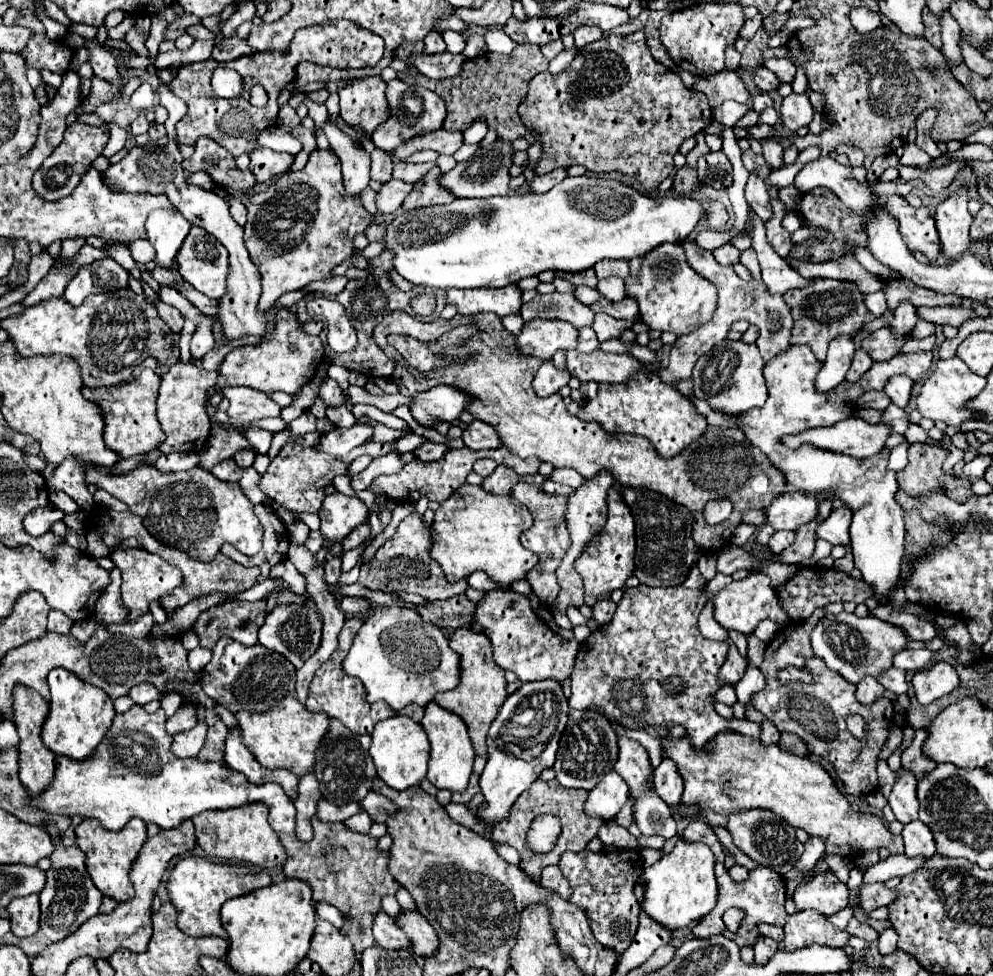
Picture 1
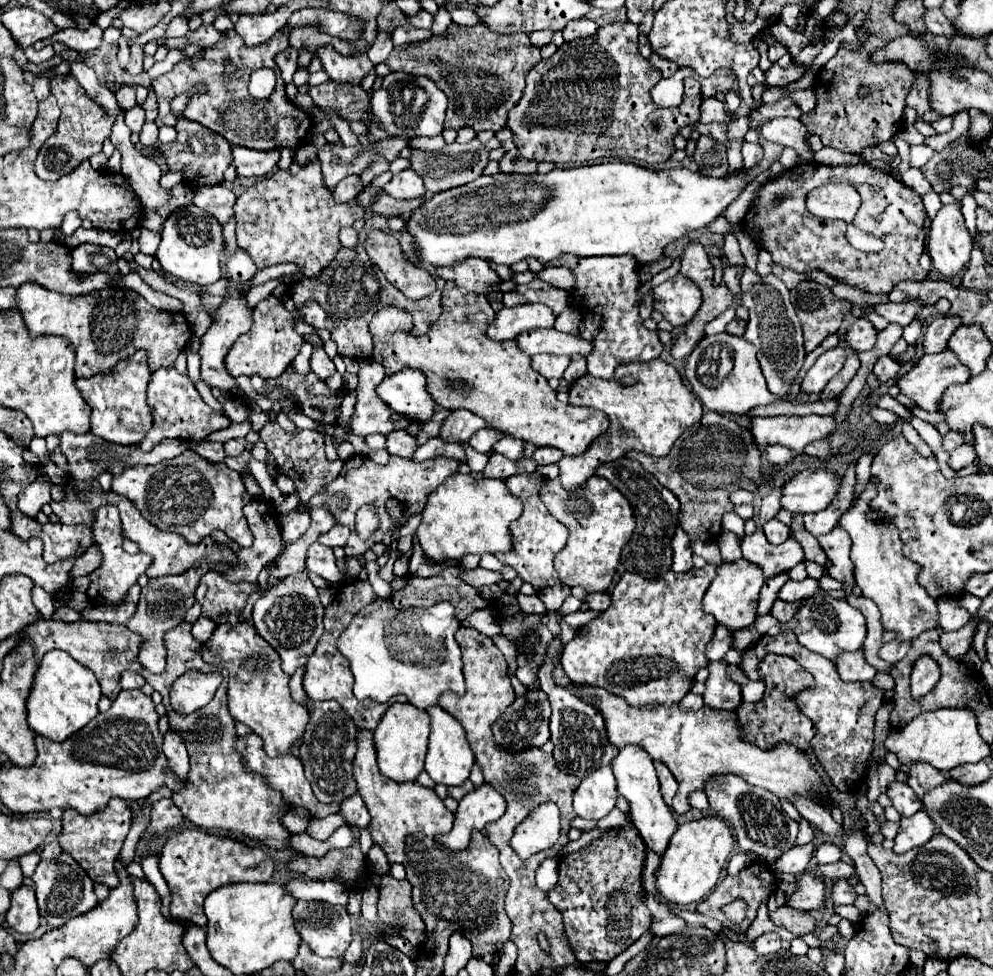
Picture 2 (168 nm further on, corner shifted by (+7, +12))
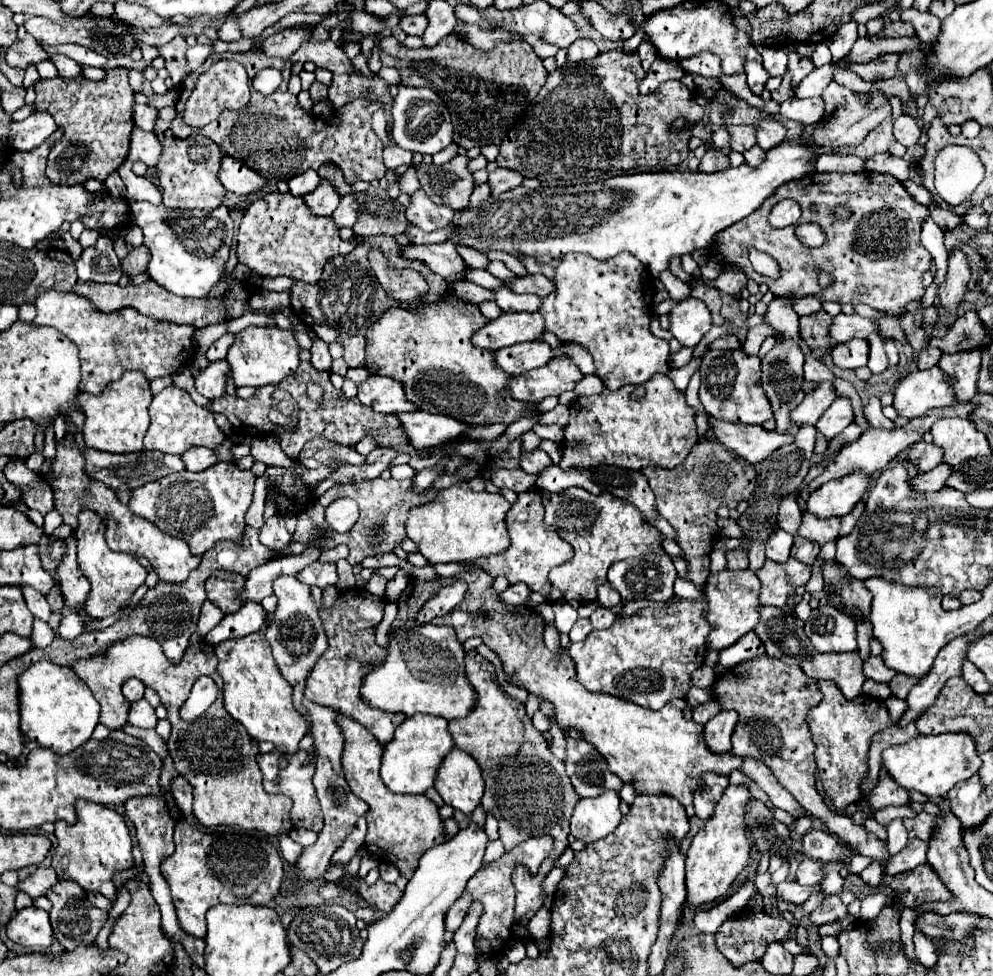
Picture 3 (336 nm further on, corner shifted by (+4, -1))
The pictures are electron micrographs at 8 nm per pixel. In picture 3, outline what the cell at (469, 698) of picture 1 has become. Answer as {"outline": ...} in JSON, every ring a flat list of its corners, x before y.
{"outline":[[476,650,466,652,466,678,476,690,476,706,466,718,450,720,448,728,454,744,468,752,482,768,482,778,486,782,482,806,492,812,500,824,498,834,506,850,512,850,524,838,538,834,554,836,554,850,546,858,536,876,530,876,524,866,516,866,512,872,512,884,516,888,516,914,512,934,516,940,528,944,534,936,528,932,530,918,542,908,542,882,546,874,554,868,554,862,568,848,570,816,574,810,574,788,564,770,564,764,550,764,556,758,548,752,546,740,532,726,526,708,516,698,510,698,496,676,496,668]]}

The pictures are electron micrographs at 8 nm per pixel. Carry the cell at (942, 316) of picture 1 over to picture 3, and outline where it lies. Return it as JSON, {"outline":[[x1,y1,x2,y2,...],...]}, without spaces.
{"outline":[[838,314,832,320,832,338,836,342,848,342,852,338,868,338,870,334,878,332,878,324,858,314]]}

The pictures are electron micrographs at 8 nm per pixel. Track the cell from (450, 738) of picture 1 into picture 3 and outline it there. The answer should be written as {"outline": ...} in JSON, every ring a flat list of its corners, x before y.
{"outline":[[454,746,436,772,434,788,446,804,470,814,476,804,480,804,484,792,484,780,478,762]]}

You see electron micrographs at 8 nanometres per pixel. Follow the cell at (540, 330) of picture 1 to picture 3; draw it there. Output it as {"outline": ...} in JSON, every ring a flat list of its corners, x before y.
{"outline":[[516,312,516,314,502,314,496,320,490,320,488,326,476,332,472,342,478,348,486,350,500,350,518,342,532,342,540,340,544,334,544,318,540,312]]}

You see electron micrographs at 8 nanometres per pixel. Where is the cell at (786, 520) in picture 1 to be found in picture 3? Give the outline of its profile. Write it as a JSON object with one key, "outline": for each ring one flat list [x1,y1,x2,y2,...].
{"outline":[[862,472,848,474,840,480,830,480,810,494,806,500,806,512,816,518,846,516,858,500,862,500,868,488,868,476]]}

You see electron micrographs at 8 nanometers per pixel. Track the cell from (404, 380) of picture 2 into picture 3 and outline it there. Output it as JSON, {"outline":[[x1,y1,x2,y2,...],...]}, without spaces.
{"outline":[[372,374,362,384,358,384,358,400,382,414,418,410,418,406,406,398,404,386,386,376]]}

